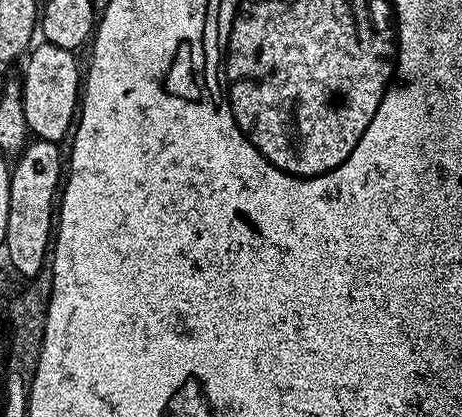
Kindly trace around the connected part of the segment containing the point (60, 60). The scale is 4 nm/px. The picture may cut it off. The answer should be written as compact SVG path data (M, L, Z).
M45 41L39 45L26 58L28 67L22 77L24 115L29 131L37 139L60 144L64 137L64 141L69 137L78 114L78 103L82 97L82 70L76 67L77 55L73 51Z

